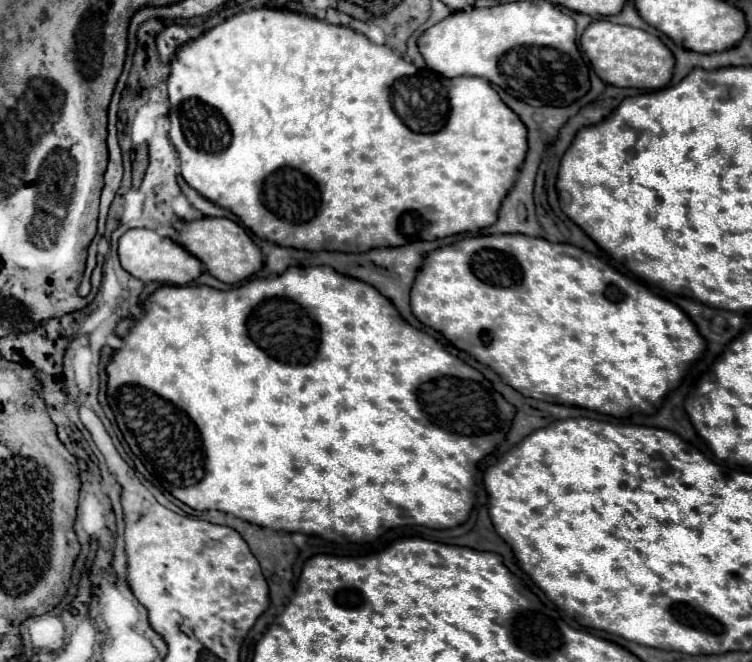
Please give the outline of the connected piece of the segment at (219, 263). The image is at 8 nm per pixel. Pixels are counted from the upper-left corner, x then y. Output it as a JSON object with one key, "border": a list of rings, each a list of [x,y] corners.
{"border":[[[201,217],[185,221],[185,225],[177,231],[175,241],[193,257],[197,257],[213,277],[227,285],[241,283],[263,265],[263,255],[259,247],[251,241],[251,237],[245,233],[245,229],[239,223],[225,217]]]}

